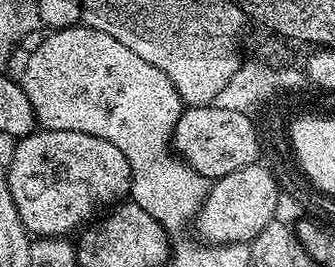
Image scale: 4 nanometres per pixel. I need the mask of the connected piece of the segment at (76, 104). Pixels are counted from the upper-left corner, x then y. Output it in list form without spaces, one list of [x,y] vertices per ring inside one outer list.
[[[74,25],[50,30],[48,34],[26,57],[25,68],[19,76],[21,88],[27,95],[27,101],[31,101],[38,124],[45,129],[75,130],[113,142],[127,157],[133,174],[129,189],[132,202],[147,209],[147,213],[151,213],[151,217],[155,217],[155,221],[159,221],[170,236],[177,237],[188,223],[190,226],[194,222],[209,196],[211,183],[171,153],[173,130],[183,110],[181,94],[173,88],[171,77],[167,77],[163,69],[155,69],[155,65],[143,61],[143,57],[138,57],[134,51],[127,49],[127,45],[115,41],[115,37],[99,33],[99,29]]]

